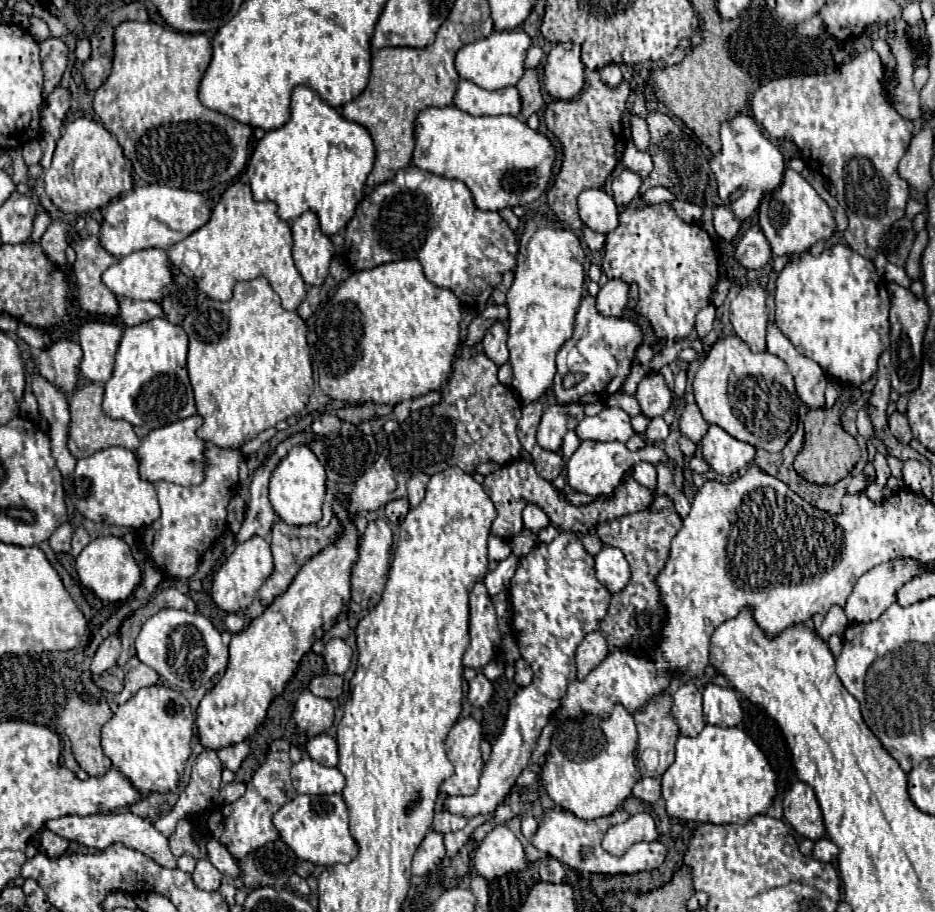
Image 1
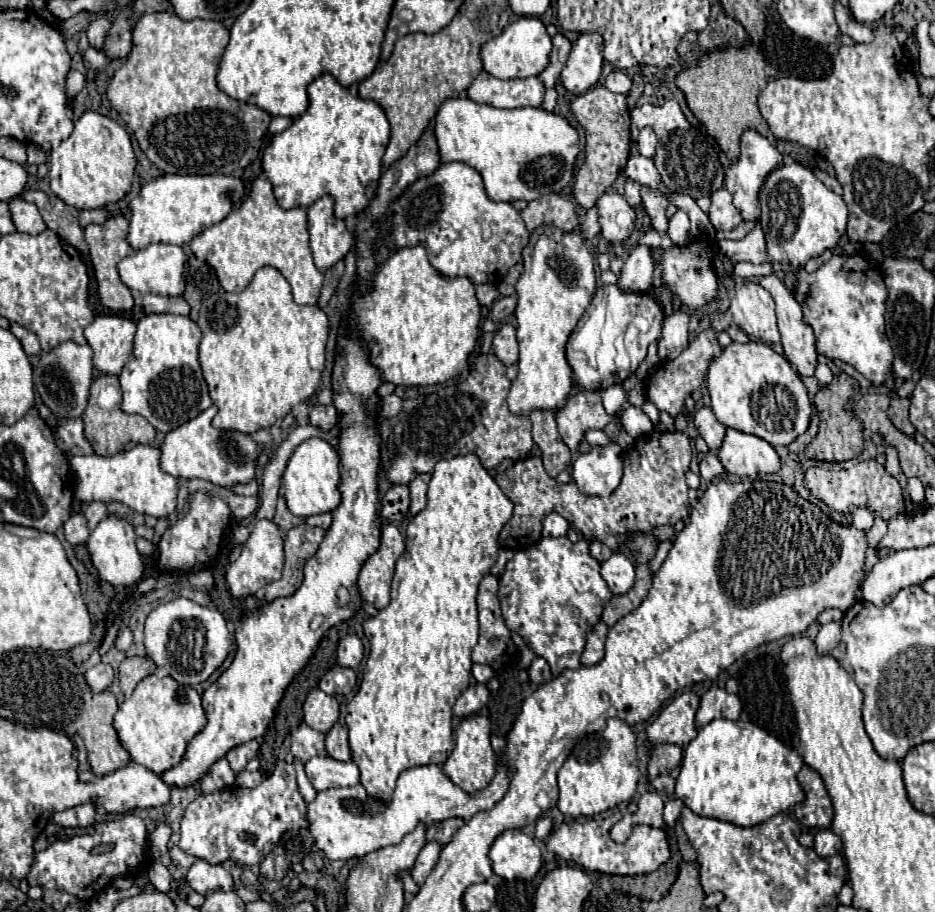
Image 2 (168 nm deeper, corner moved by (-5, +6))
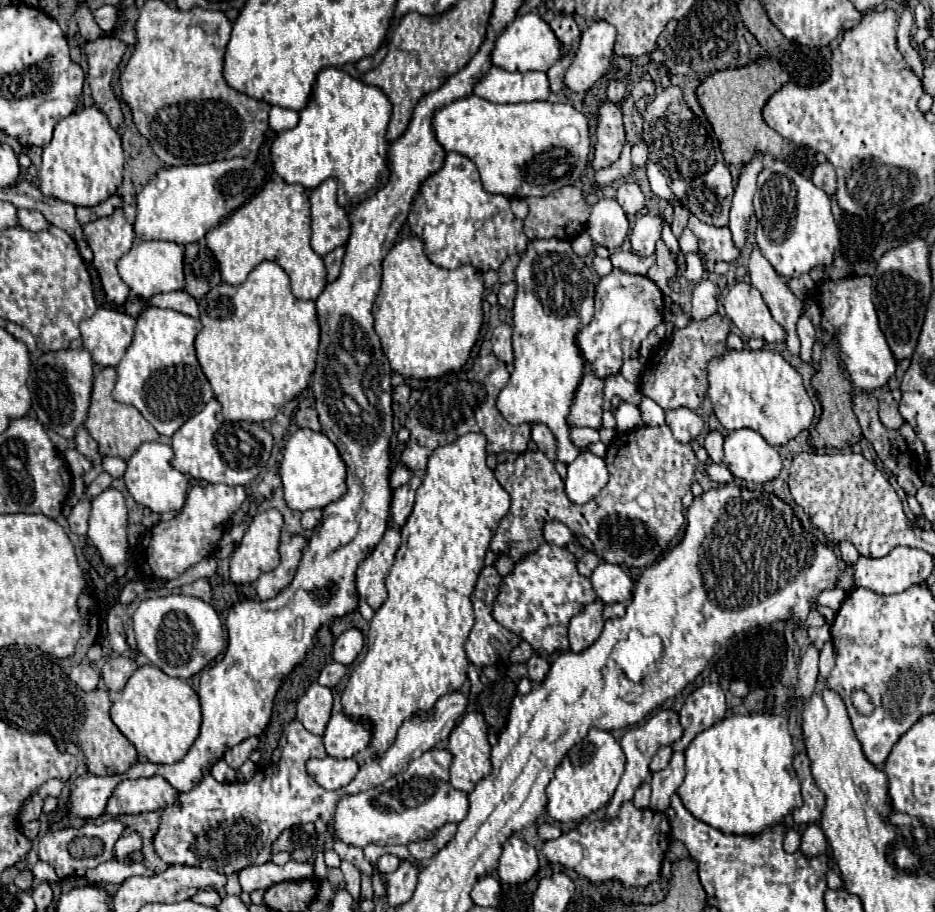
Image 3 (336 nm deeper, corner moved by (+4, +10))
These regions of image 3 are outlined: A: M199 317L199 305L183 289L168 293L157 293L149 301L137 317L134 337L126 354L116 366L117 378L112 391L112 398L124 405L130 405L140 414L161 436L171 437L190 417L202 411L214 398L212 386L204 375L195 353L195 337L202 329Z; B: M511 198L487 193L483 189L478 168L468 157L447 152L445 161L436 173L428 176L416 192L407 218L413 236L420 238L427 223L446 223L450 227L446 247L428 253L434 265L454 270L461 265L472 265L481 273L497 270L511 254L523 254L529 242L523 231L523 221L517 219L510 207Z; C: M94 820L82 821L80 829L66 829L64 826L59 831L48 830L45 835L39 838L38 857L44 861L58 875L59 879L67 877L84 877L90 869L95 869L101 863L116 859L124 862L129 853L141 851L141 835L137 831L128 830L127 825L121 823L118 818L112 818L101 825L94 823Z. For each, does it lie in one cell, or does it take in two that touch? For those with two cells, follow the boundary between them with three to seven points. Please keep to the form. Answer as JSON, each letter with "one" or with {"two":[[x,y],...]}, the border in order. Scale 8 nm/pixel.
{"A":{"two":[[147,305],[171,308],[196,318]]},"B":"one","C":{"two":[[128,830],[114,844],[115,857]]}}

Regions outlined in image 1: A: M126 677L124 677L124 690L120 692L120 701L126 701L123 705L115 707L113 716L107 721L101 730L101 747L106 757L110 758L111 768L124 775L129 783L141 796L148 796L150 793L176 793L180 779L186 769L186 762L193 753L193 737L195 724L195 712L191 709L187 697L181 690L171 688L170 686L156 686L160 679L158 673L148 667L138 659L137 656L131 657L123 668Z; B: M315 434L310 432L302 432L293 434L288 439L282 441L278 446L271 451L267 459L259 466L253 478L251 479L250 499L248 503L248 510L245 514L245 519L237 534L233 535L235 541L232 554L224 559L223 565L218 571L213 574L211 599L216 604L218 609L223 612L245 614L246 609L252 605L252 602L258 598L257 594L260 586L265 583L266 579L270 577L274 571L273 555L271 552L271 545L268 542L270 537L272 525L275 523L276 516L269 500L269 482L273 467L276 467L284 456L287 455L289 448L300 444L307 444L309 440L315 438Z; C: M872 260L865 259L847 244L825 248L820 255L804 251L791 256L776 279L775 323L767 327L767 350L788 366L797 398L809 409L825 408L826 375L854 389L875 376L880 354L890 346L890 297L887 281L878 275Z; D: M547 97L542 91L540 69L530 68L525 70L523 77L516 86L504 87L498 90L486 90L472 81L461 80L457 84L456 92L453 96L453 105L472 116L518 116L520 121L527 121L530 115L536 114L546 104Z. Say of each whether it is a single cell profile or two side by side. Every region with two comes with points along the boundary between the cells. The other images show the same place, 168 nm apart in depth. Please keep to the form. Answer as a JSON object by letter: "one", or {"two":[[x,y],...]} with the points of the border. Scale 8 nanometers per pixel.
{"A":{"two":[[155,686],[143,686],[126,701]]},"B":{"two":[[267,539],[256,535],[244,542],[237,541],[235,543]]},"C":{"two":[[775,323],[775,326],[787,339],[802,354],[811,358],[825,375]]},"D":{"two":[[516,86],[515,89],[519,95],[520,102],[518,115]]}}

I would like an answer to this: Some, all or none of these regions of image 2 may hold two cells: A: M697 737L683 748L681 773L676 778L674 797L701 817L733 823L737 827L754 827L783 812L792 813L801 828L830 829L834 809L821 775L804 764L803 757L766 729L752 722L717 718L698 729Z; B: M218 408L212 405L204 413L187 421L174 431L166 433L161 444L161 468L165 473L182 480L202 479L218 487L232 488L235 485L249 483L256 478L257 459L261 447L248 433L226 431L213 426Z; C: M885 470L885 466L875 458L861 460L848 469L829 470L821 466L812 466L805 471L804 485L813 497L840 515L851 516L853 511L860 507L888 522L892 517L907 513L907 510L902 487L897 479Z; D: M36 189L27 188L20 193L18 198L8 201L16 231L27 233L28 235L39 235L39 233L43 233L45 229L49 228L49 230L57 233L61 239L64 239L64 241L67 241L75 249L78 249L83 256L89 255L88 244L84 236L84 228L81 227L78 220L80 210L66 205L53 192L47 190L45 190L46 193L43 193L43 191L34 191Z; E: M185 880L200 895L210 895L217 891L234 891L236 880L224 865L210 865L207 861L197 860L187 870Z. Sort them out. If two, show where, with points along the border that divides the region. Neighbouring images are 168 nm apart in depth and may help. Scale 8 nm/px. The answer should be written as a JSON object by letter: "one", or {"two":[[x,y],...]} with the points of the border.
{"A":{"two":[[804,764],[796,774],[804,790],[804,799],[798,802],[791,812]]},"B":"one","C":"one","D":{"two":[[18,198],[30,201],[36,207],[42,220],[48,227]]},"E":"one"}

